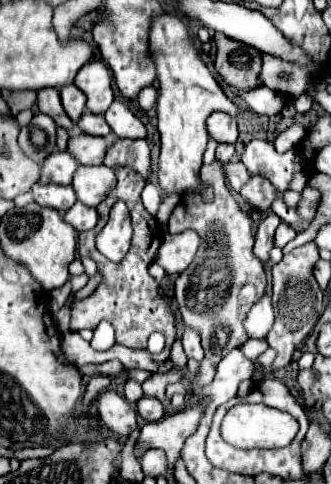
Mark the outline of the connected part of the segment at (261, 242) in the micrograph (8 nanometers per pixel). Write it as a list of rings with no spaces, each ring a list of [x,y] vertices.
[[[269,213],[261,223],[259,223],[259,229],[257,229],[257,235],[255,235],[255,257],[259,261],[269,261],[269,253],[271,249],[275,247],[275,229],[277,225],[281,223],[281,219],[275,215],[275,213]]]

